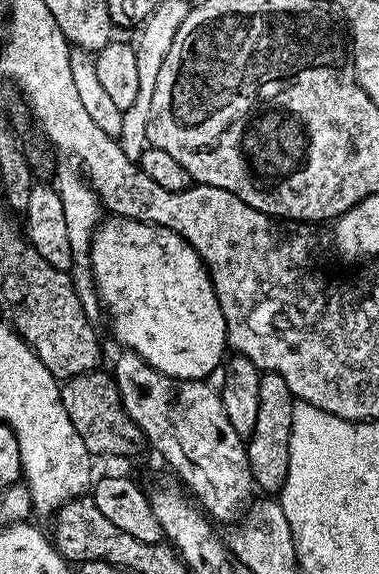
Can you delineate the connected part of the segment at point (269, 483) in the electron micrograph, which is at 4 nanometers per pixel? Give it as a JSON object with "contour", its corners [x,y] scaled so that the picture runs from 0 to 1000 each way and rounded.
{"contour":[[[691,648],[686,653],[686,714],[675,714],[675,742],[660,751],[649,789],[665,819],[665,833],[694,859],[741,859],[760,833],[765,810],[765,758],[776,740],[781,693],[760,679],[760,666],[726,648]]]}

